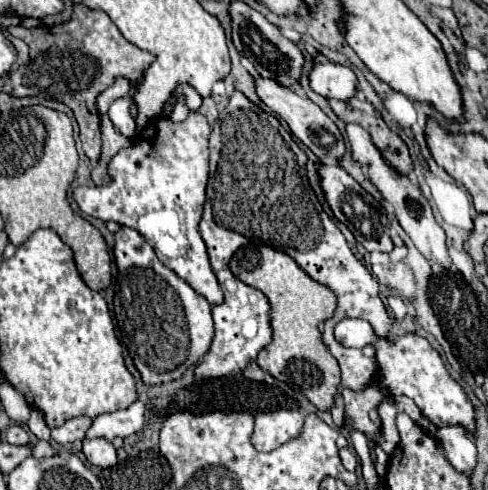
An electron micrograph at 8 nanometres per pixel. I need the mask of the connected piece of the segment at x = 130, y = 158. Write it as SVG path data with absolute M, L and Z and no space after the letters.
M189 113L183 123L159 115L133 137L131 147L113 155L107 167L111 177L109 185L77 187L73 189L73 199L85 215L137 229L155 249L163 265L173 269L211 305L221 305L221 287L199 233L209 177L209 133L211 127L201 113Z

